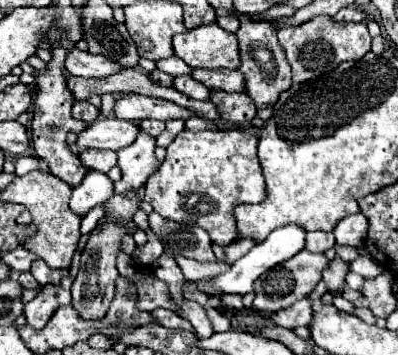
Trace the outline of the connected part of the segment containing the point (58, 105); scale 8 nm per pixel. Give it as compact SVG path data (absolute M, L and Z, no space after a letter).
M53 47L51 49L53 59L47 63L45 71L35 71L35 99L33 99L33 119L31 119L31 141L33 141L33 149L35 155L39 159L43 159L49 165L49 171L67 181L71 187L77 187L77 183L81 183L81 179L85 177L87 169L81 165L79 157L75 153L71 153L71 149L67 147L67 133L81 133L87 123L73 119L71 107L75 103L73 93L67 89L65 83L65 73L63 73L63 61L67 55L65 47Z

